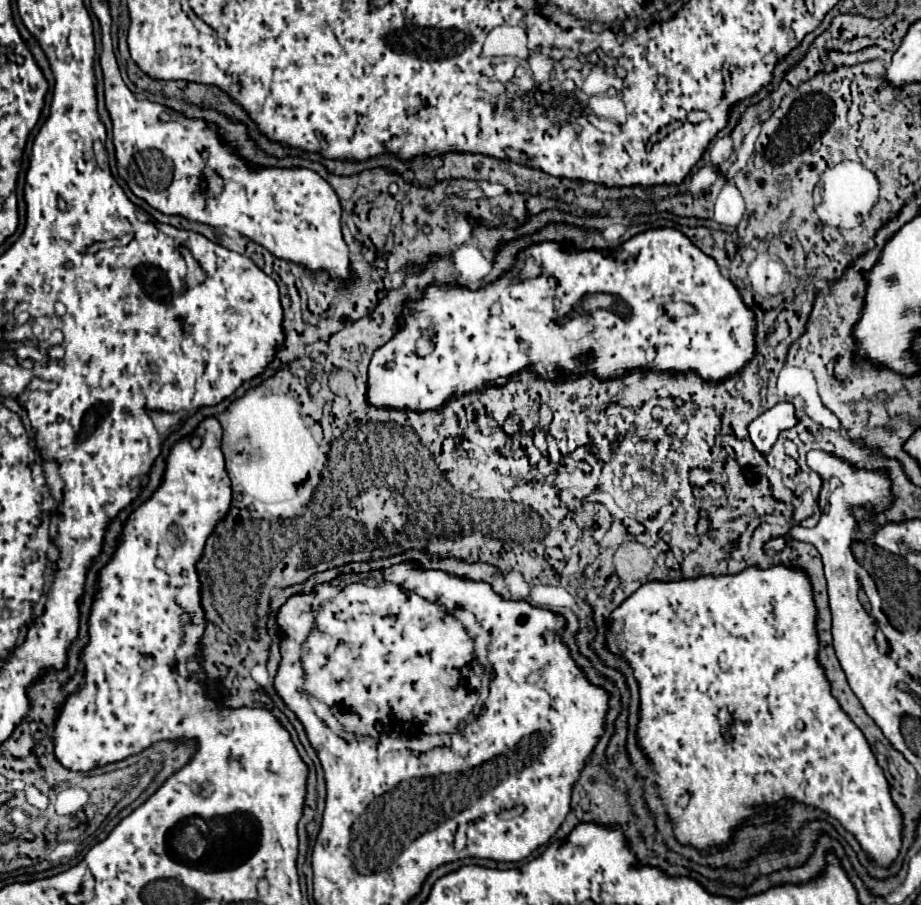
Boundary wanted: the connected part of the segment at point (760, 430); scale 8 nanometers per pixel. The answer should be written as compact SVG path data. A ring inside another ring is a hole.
M783 401L764 412L760 418L756 418L750 426L750 438L754 446L762 452L768 454L772 444L777 440L781 430L792 428L798 422L796 418L796 408L792 402ZM782 404L784 404L784 418L782 418Z

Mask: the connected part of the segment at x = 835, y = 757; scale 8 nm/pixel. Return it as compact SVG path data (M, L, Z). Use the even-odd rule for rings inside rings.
M778 564L778 566L772 566L772 568L756 568L756 566L750 566L750 568L746 568L746 570L742 570L742 572L738 572L738 574L730 574L730 576L726 576L726 574L720 574L720 576L714 576L714 574L708 574L708 576L698 576L698 578L684 578L684 580L674 580L674 582L660 582L660 580L652 580L652 582L646 582L646 584L642 584L642 586L640 586L640 588L638 588L638 590L636 590L636 592L634 592L634 594L632 594L632 596L628 596L628 598L626 598L626 600L624 600L624 602L622 602L622 604L620 604L620 606L618 606L618 608L616 608L616 610L614 610L614 612L612 612L612 614L610 614L610 618L608 618L608 620L610 620L610 626L608 626L608 630L606 630L606 648L608 648L608 650L610 650L610 652L612 652L612 654L618 654L618 656L624 656L624 658L626 658L626 662L628 662L628 664L630 664L630 668L632 668L632 670L634 670L634 678L636 678L636 682L638 682L638 688L640 688L640 708L638 708L638 730L636 730L636 738L638 738L638 746L640 746L640 750L642 750L642 754L644 754L644 756L646 756L646 758L648 758L648 760L650 760L650 764L652 764L652 766L654 766L654 770L656 770L656 778L658 778L658 798L660 798L660 804L662 804L662 806L665 806L665 808L666 808L666 810L667 810L667 814L668 814L668 818L670 818L670 822L672 822L672 830L673 830L673 832L674 832L674 838L676 838L676 840L678 840L678 842L680 842L680 844L686 844L686 846L692 846L692 848L696 848L696 850L700 850L700 852L704 852L704 854L710 854L710 852L716 852L716 850L722 850L722 848L724 848L724 846L728 846L728 844L730 844L730 840L732 840L732 836L734 836L734 832L736 832L736 830L740 830L740 828L742 828L742 824L744 824L744 820L748 820L748 818L754 818L754 816L758 816L758 814L770 814L770 812L772 812L772 814L776 814L776 820L778 820L778 822L782 822L782 824L786 824L786 818L788 818L788 816L786 816L786 814L784 814L784 810L782 810L782 808L778 808L778 802L780 802L780 800L792 800L792 802L800 802L800 804L806 804L806 806L814 806L814 808L818 808L818 810L822 810L822 812L826 812L826 814L828 814L828 816L832 816L832 818L836 818L836 820L838 820L838 822L840 822L840 824L842 824L842 828L844 828L844 830L848 830L848 832L852 832L852 834L854 834L854 838L856 838L856 840L858 840L858 844L860 844L860 846L862 846L862 850L864 850L864 852L866 852L866 856L868 856L868 860L870 860L870 862L874 862L874 864L876 864L876 866L882 866L882 868L890 868L890 866L892 866L892 864L894 864L894 860L896 860L896 858L898 858L898 852L900 852L900 846L902 846L902 828L904 828L904 822L902 822L902 812L900 812L900 808L898 808L898 806L896 806L896 804L894 804L894 800L892 800L892 796L890 796L890 786L888 786L888 780L886 780L886 776L884 776L884 770L882 770L882 768L880 768L880 764L878 764L878 760L876 760L876 756L874 756L874 752L872 752L872 748L870 748L870 744L868 744L868 740L866 740L866 738L864 738L864 734L862 734L862 730L860 730L860 728L858 728L858 726L856 726L856 724L854 724L854 722L852 722L852 720L850 720L850 716L848 716L848 714L846 714L846 712L844 712L844 710L842 710L842 708L840 708L840 704L838 704L838 700L836 700L836 698L834 698L834 696L832 696L832 692L830 692L830 682L828 682L828 678L826 678L826 674L824 674L824 668L822 668L822 664L820 664L820 662L818 662L818 652L820 652L820 644L818 644L818 632L816 632L816 616L818 616L818 610L816 610L816 604L814 604L814 596L812 596L812 584L810 584L810 578L808 578L808 574L806 574L806 572L804 572L804 570L802 570L802 568L794 568L794 566L786 566L786 564ZM682 796L688 796L688 804L686 804L686 806L687 806L687 808L686 808L686 806L682 806L682 804L680 804L680 798L682 798Z

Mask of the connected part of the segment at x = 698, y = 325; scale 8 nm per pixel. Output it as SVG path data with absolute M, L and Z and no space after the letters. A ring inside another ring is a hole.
M654 228L654 230L646 230L634 238L630 238L628 242L622 244L622 250L628 252L632 256L632 260L626 260L626 262L618 262L614 260L612 256L608 256L606 252L598 252L598 250L586 250L586 252L576 252L574 248L568 248L566 252L562 250L560 244L556 242L544 242L544 244L536 244L536 246L530 246L526 252L522 252L518 258L522 260L524 254L530 254L532 258L536 258L536 264L548 274L548 276L542 276L542 278L534 278L534 280L522 280L518 284L510 284L510 280L506 280L504 276L496 282L492 282L490 286L482 288L482 290L466 290L466 288L460 288L460 286L430 286L422 298L422 308L420 304L414 308L414 312L418 312L418 318L412 314L410 318L406 318L406 324L404 328L400 328L390 342L386 342L382 348L376 350L376 354L372 356L372 362L370 362L370 368L368 368L368 382L366 382L366 402L370 406L378 406L378 408L392 408L392 410L410 410L410 412L428 412L428 410L442 410L442 406L452 400L452 398L462 398L464 394L470 394L470 392L482 392L486 386L506 386L508 380L514 376L514 374L520 374L522 370L530 370L536 378L542 378L542 380L550 380L550 382L564 382L568 378L580 378L588 372L592 372L598 380L616 380L616 378L624 378L628 376L630 372L634 370L642 370L646 372L648 370L648 362L646 362L646 350L650 346L656 348L656 358L652 362L652 370L654 372L668 372L672 376L676 374L688 374L688 372L696 372L704 382L724 382L732 376L738 376L740 370L754 358L756 354L756 314L752 312L750 306L744 304L742 296L738 294L738 290L734 288L734 284L722 276L718 264L706 256L702 250L698 250L682 232L674 230L674 228ZM548 286L558 286L558 296L560 296L560 306L554 306L552 298L548 298ZM600 296L610 296L610 298L616 298L616 304L608 304L608 306L600 306L598 304L598 298ZM662 300L668 300L668 302L686 302L692 306L692 312L686 314L686 316L680 316L678 320L670 320L664 312L662 312ZM424 330L434 330L434 338L432 338L432 344L434 344L434 350L432 354L428 354L426 358L420 358L416 356L414 352L414 346L416 342L420 340L422 332Z

